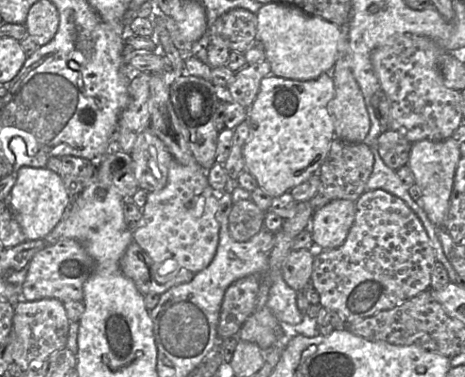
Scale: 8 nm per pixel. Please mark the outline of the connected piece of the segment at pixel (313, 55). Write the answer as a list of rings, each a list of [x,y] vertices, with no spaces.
[[[282,2],[262,4],[257,17],[257,34],[265,46],[266,60],[269,62],[272,74],[278,77],[294,80],[314,80],[322,73],[331,72],[337,60],[338,44],[342,28],[315,15],[309,15],[297,6]]]

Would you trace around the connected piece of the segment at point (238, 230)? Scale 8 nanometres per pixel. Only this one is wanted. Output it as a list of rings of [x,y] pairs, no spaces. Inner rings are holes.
[[[240,200],[233,205],[229,216],[229,231],[232,238],[245,242],[264,228],[266,212],[261,210],[253,200]]]

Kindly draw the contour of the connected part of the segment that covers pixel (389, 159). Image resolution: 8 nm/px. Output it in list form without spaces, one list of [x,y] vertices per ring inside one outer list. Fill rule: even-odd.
[[[386,130],[378,136],[377,147],[385,164],[396,171],[407,165],[412,143],[400,132]]]

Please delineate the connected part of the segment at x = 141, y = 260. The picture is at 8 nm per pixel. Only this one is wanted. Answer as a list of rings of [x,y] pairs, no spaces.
[[[133,241],[121,258],[120,268],[122,273],[135,283],[141,294],[147,295],[153,293],[161,295],[173,286],[191,281],[196,274],[183,270],[168,282],[159,284],[151,275],[151,267],[151,258]]]

